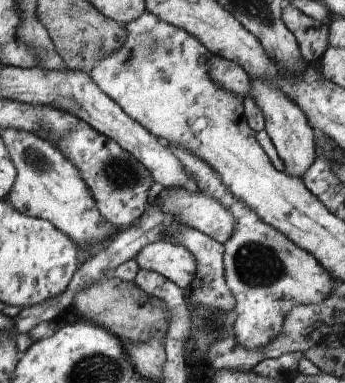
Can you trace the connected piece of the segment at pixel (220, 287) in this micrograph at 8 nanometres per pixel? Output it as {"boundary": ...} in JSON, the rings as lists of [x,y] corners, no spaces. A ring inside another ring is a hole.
{"boundary":[[[173,224],[169,228],[169,240],[184,245],[197,260],[197,271],[192,284],[185,290],[189,303],[198,305],[198,308],[217,308],[223,311],[234,311],[236,297],[227,285],[224,274],[224,247],[222,243],[205,235],[196,229],[185,228],[179,224]]]}

